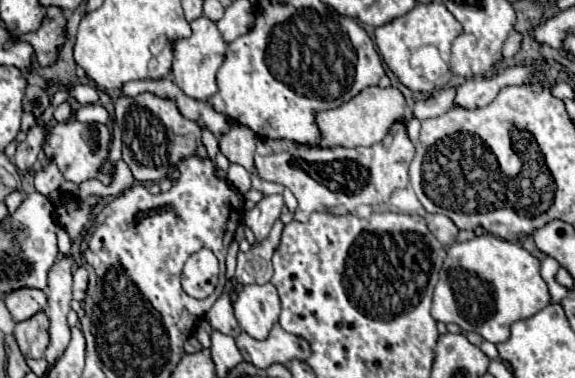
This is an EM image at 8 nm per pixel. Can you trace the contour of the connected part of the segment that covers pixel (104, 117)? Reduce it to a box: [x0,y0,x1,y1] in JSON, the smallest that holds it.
[76,104,108,124]

